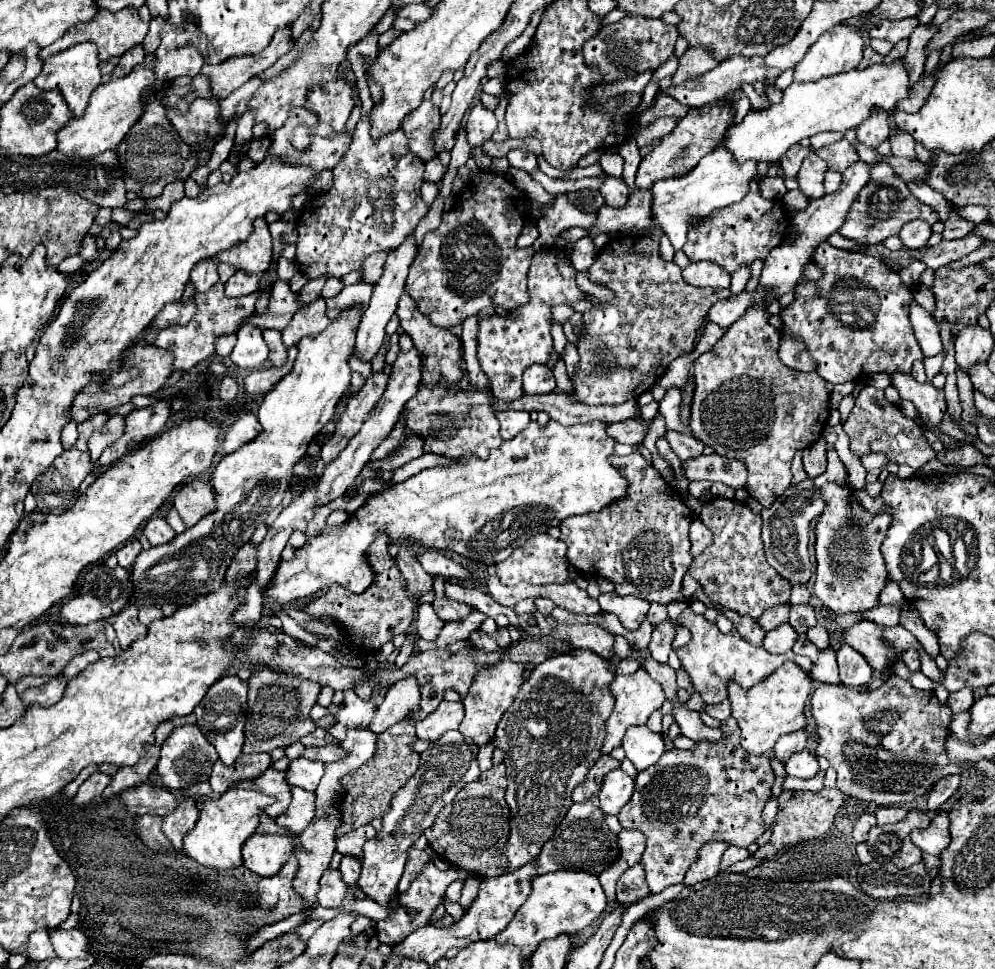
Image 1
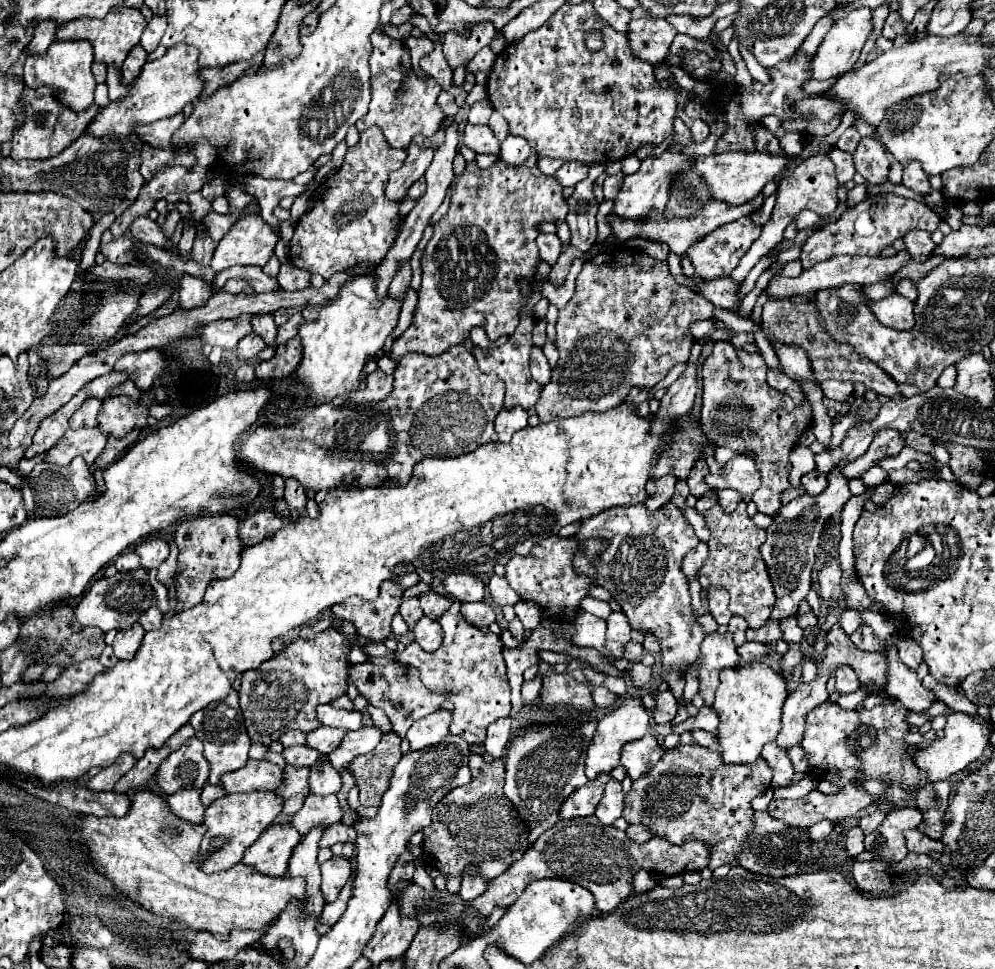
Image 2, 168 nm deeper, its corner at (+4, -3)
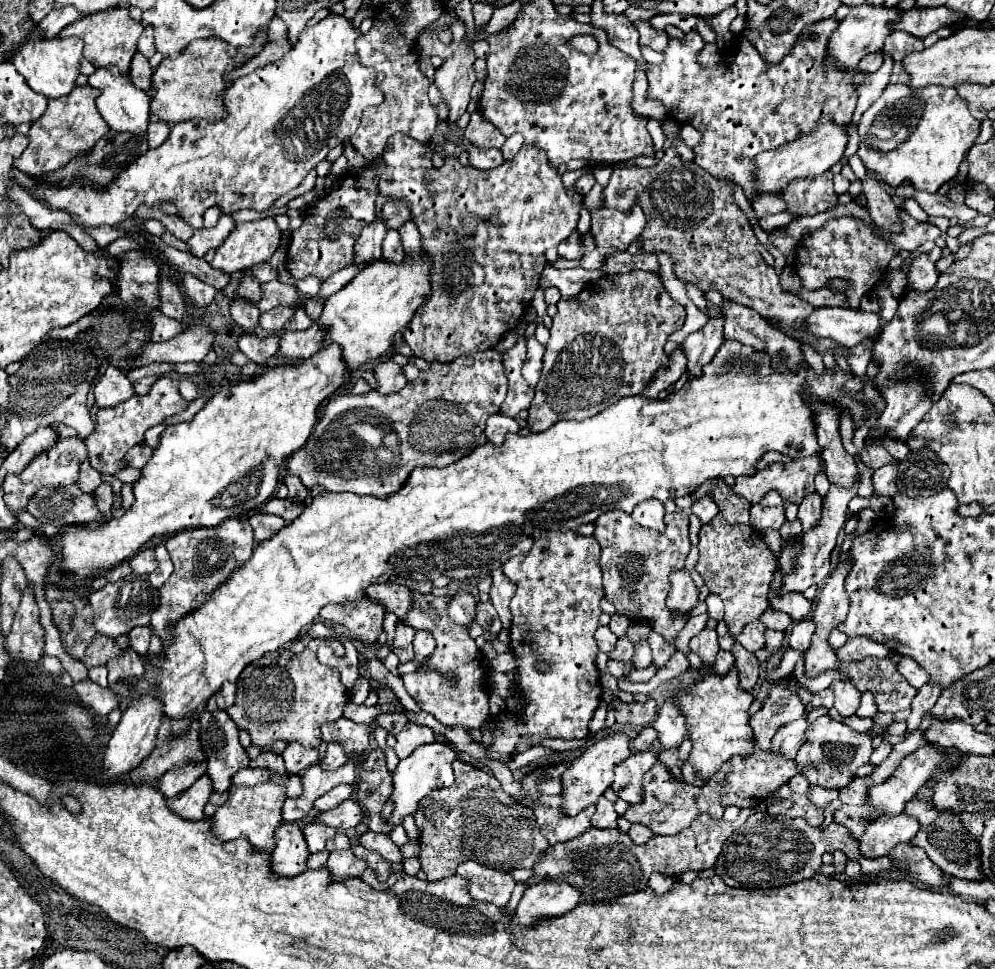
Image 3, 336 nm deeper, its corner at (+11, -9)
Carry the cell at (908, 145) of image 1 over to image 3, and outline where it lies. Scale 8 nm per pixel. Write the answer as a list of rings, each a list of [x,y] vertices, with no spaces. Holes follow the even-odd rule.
[[[897,188],[895,190],[903,198],[913,198],[919,202],[919,206],[929,214],[929,216],[945,216],[945,218],[957,218],[959,224],[969,224],[977,218],[977,212],[965,206],[963,202],[953,202],[947,196],[941,194],[929,194],[929,192],[909,192],[909,188]]]

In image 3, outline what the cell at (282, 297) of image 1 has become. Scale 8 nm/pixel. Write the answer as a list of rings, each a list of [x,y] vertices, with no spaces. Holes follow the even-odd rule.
[[[207,326],[185,328],[185,332],[167,342],[145,342],[141,346],[141,354],[133,362],[133,368],[141,368],[151,362],[201,362],[205,354],[213,350],[213,340],[215,334]]]

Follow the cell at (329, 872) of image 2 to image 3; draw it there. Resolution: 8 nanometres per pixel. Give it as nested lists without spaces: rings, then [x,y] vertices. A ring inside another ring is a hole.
[[[333,850],[327,860],[327,868],[337,878],[349,878],[349,876],[361,876],[367,864],[361,858],[355,858],[351,850]]]

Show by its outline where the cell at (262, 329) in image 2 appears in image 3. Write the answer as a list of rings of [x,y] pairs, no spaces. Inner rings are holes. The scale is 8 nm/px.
[[[237,298],[237,300],[231,302],[231,318],[245,332],[253,332],[257,328],[257,318],[259,316],[261,316],[261,312],[253,302],[247,302],[245,298]]]

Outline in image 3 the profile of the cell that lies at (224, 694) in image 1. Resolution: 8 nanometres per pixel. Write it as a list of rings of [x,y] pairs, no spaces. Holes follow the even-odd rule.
[[[227,712],[201,714],[201,748],[207,754],[207,772],[215,792],[229,792],[231,778],[249,766],[249,756],[239,744],[239,730]]]

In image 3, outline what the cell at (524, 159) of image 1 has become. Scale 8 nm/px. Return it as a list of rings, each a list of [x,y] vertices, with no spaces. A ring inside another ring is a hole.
[[[521,134],[509,136],[509,138],[505,140],[505,144],[501,146],[501,152],[503,152],[505,160],[511,160],[511,158],[521,150],[521,146],[523,146],[523,136],[521,136]]]

